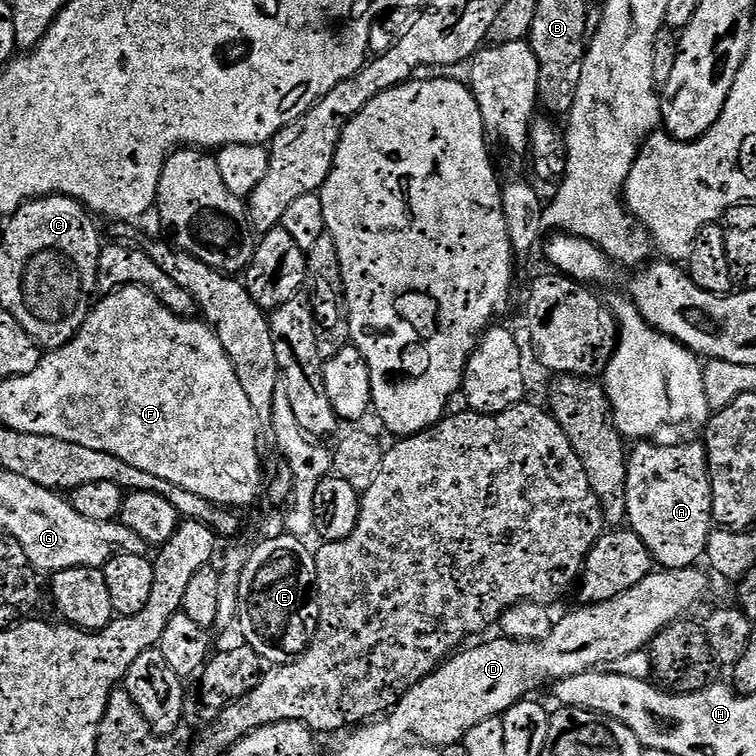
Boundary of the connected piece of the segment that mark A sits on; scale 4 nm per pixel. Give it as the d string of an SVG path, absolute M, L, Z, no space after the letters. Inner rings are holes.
M648 448L644 456L636 452L627 457L628 477L626 478L626 524L646 546L653 561L661 569L690 568L696 559L704 556L708 534L713 531L712 485L706 475L706 457L696 448Z

